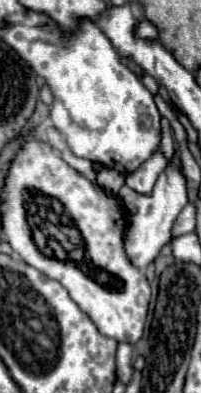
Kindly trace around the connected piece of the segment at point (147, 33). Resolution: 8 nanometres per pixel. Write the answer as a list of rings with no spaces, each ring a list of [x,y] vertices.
[[[141,18],[141,20],[137,22],[137,30],[135,30],[135,34],[137,34],[137,38],[157,40],[157,28],[155,28],[149,20],[145,20],[145,18]]]

